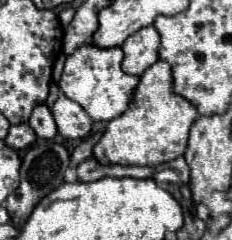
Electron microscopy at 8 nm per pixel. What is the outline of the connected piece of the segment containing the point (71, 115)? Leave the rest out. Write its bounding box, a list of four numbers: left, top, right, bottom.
[52,93,92,139]

